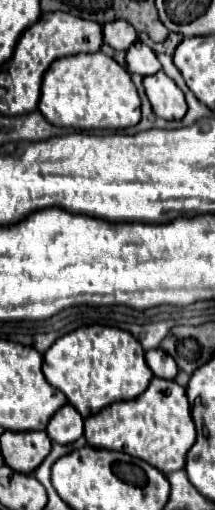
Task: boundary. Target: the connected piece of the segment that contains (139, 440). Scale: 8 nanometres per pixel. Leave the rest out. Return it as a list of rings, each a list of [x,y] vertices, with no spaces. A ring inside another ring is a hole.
[[[154,377],[150,387],[132,401],[112,403],[100,413],[90,415],[84,421],[84,435],[90,445],[98,449],[124,449],[132,457],[140,457],[160,469],[164,475],[184,467],[186,453],[196,441],[196,429],[186,401],[186,389],[176,381],[164,381]]]

